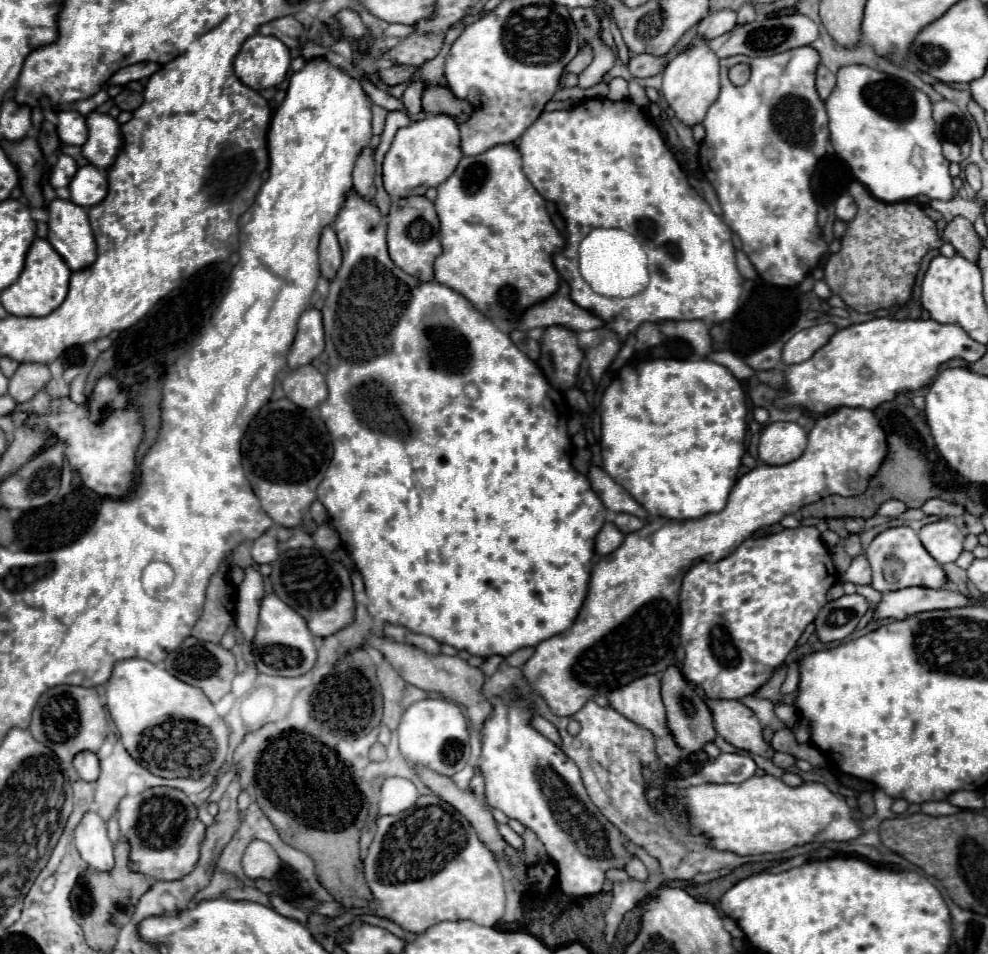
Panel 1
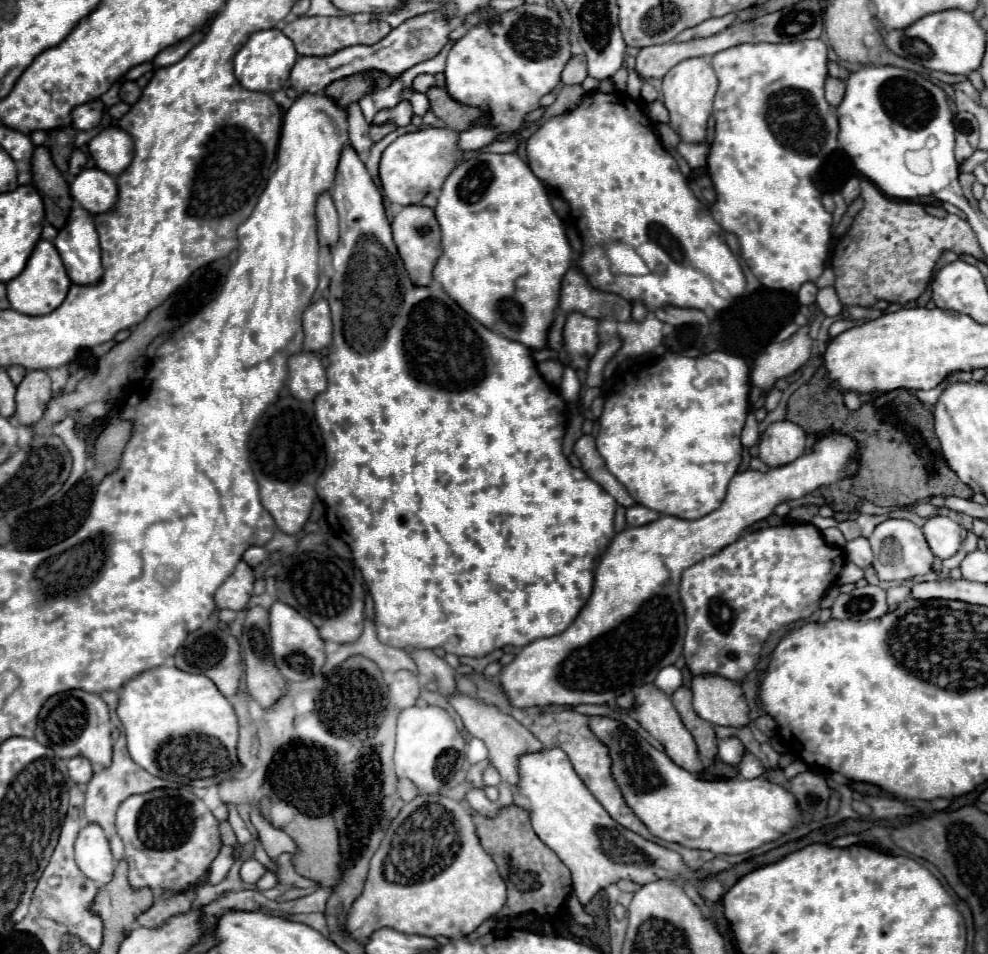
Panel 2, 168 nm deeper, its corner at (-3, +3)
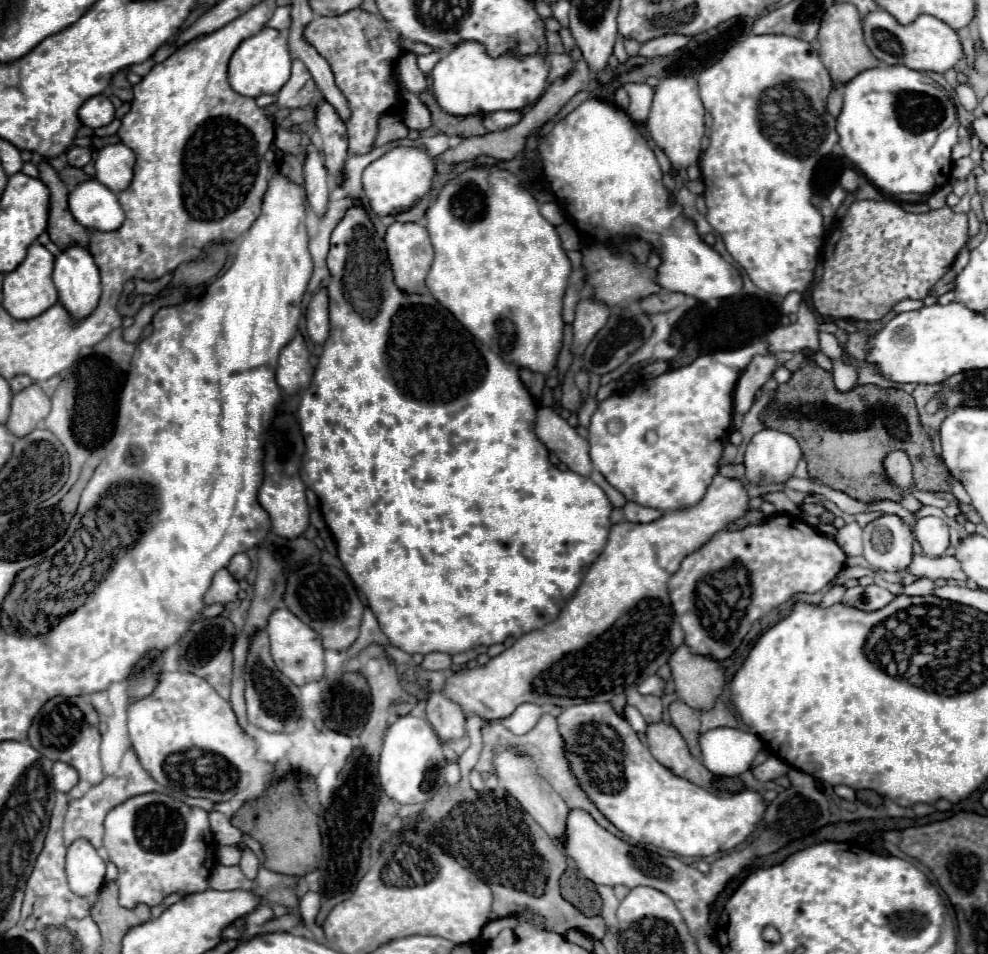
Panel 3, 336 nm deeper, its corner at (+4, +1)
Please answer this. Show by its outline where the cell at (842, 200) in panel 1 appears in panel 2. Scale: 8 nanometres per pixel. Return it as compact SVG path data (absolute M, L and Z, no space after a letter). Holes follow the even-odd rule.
M851 178L851 180L847 180L847 184L843 186L841 194L843 194L845 202L851 204L851 202L859 196L859 178Z

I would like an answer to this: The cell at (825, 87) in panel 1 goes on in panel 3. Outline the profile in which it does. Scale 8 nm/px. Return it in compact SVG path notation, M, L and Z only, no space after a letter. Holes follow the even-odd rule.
M834 88L834 90L830 92L826 108L828 108L828 112L830 112L832 116L838 116L838 114L840 114L840 110L842 110L842 88Z

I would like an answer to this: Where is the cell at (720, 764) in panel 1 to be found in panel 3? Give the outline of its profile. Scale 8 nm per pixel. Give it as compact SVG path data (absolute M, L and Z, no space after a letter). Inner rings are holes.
M768 756L768 760L756 768L752 768L752 774L760 780L760 782L770 782L770 780L776 780L780 776L786 776L788 772L788 764L782 762L778 756Z

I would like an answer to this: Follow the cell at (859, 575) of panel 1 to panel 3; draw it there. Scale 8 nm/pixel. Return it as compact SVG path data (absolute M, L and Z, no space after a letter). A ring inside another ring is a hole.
M848 522L836 532L836 542L842 546L842 550L848 556L860 556L862 554L862 528L858 522Z

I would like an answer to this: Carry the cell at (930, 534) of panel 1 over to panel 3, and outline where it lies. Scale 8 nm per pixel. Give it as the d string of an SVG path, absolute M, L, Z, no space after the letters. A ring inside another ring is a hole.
M918 518L914 534L926 556L942 556L948 548L948 526L940 518Z

